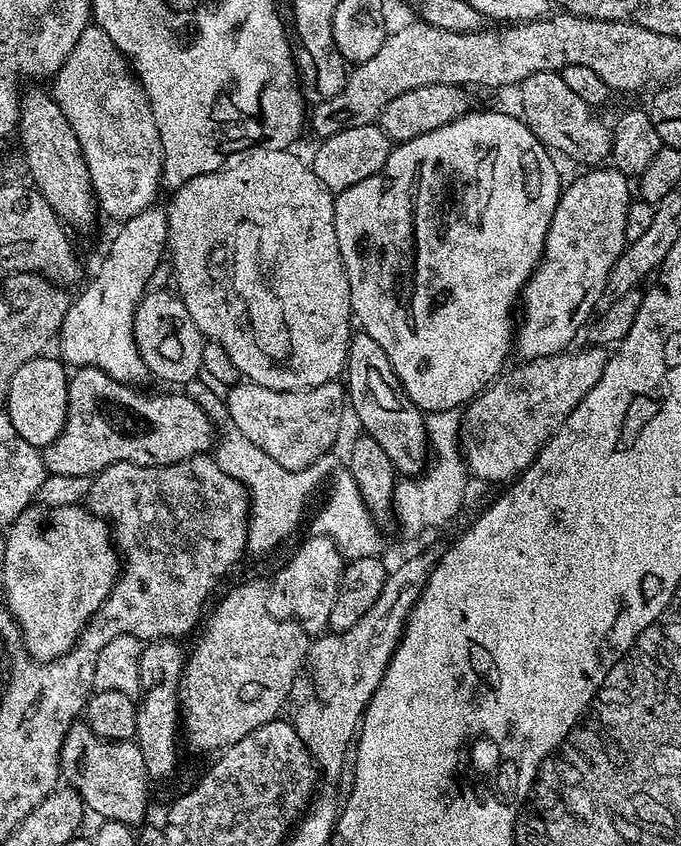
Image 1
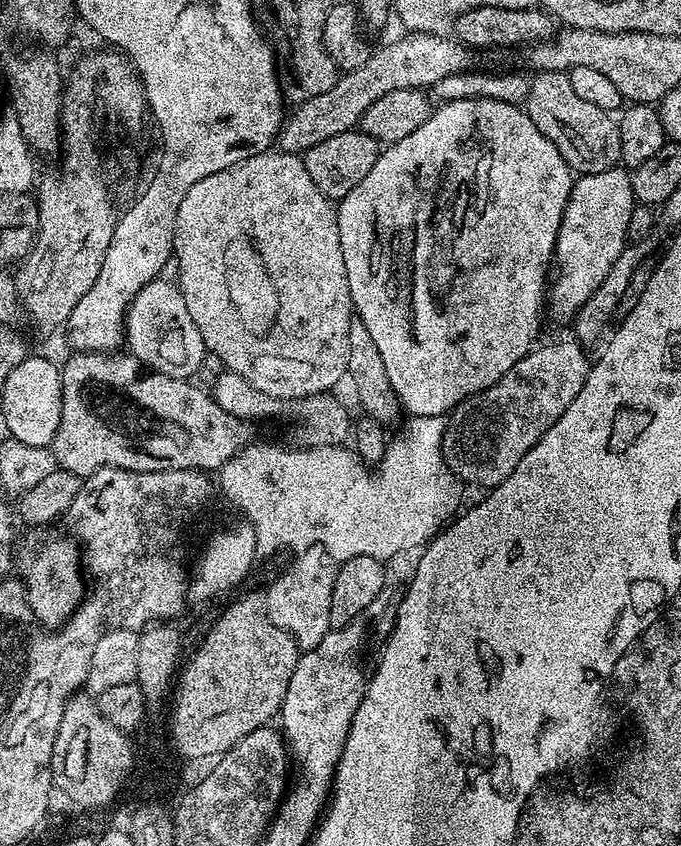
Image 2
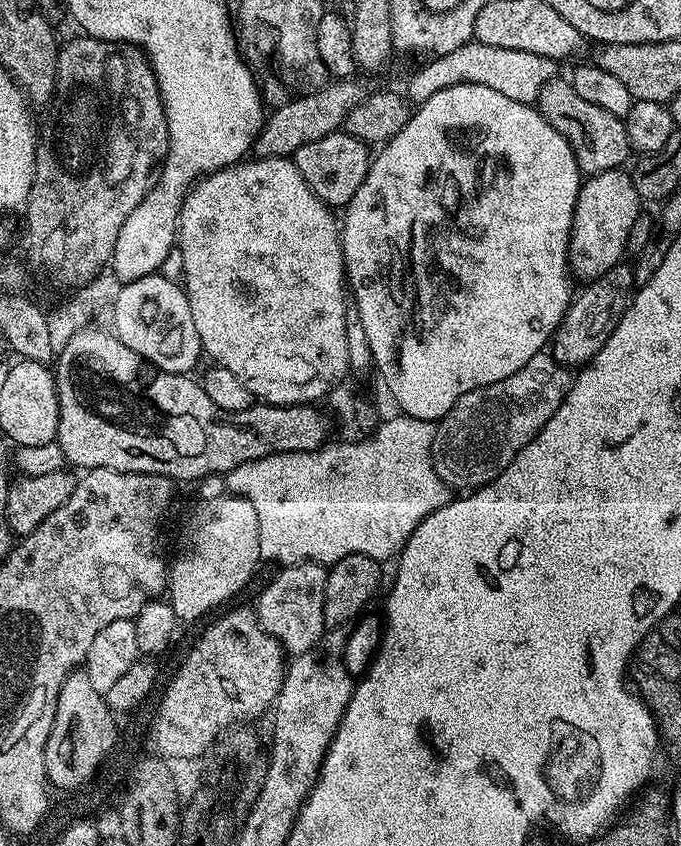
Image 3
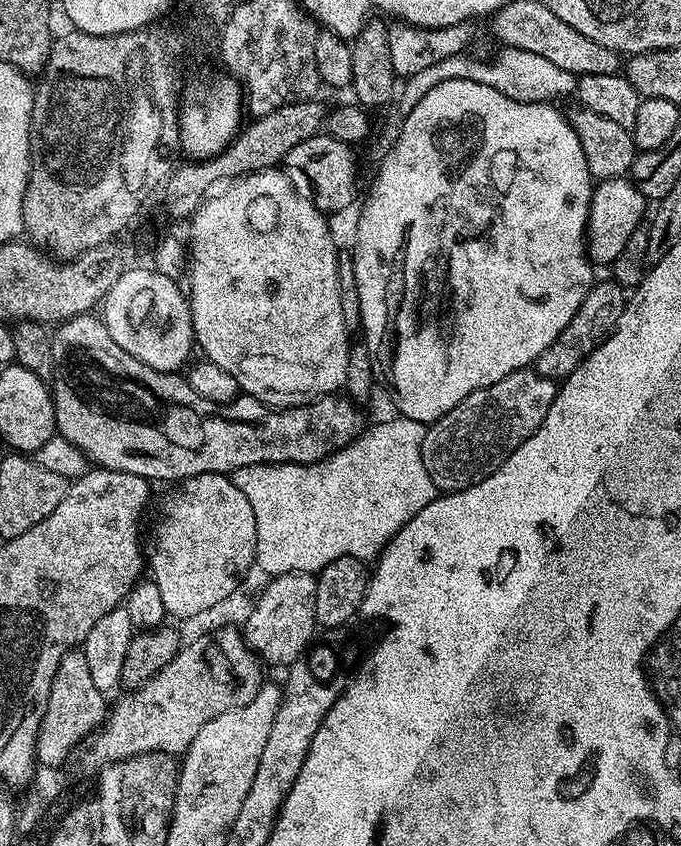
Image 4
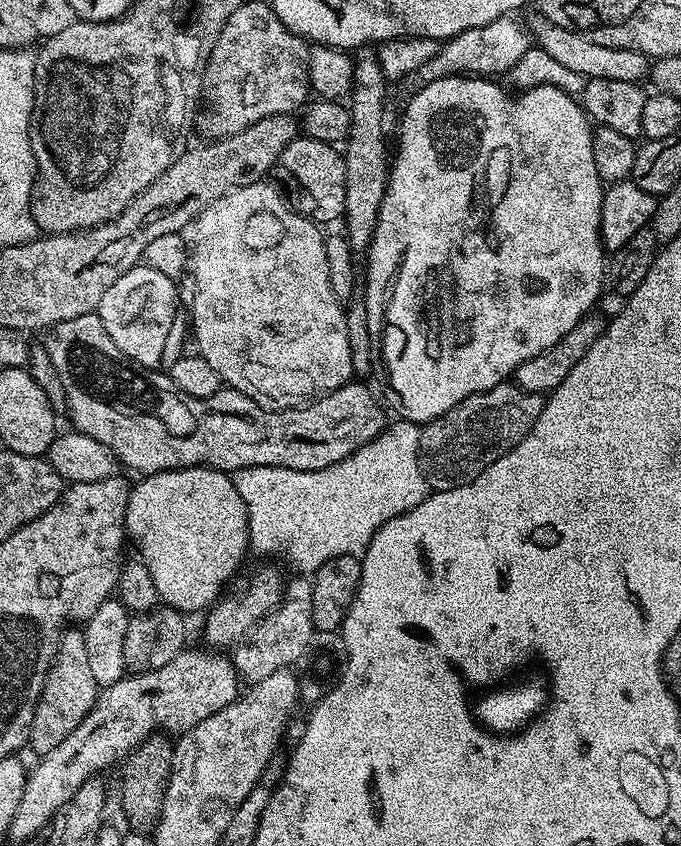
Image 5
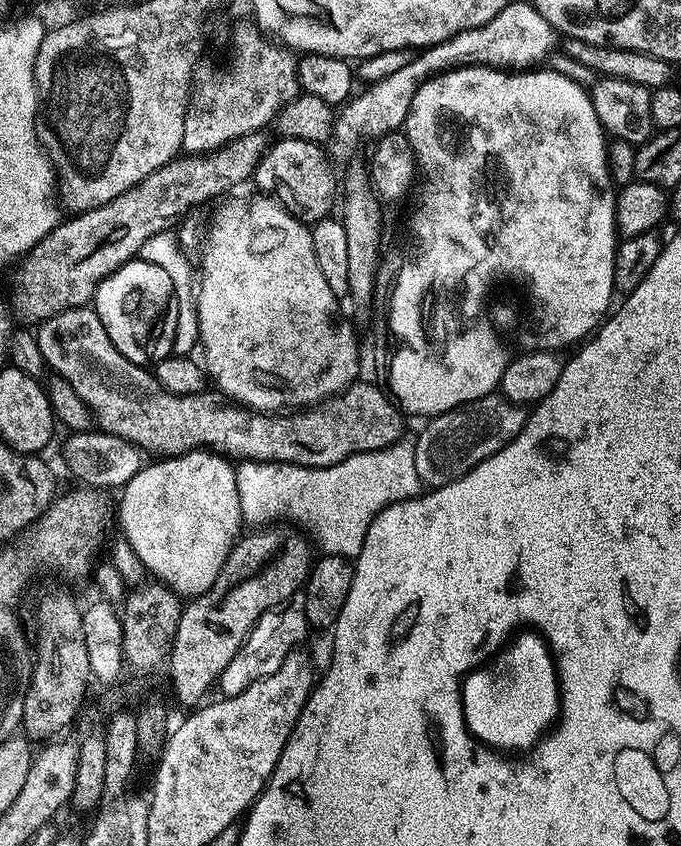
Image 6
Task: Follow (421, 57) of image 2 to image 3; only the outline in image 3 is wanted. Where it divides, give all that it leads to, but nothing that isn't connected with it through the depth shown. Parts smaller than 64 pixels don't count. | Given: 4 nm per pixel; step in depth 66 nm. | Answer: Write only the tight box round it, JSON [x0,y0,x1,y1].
[254,79,366,157]

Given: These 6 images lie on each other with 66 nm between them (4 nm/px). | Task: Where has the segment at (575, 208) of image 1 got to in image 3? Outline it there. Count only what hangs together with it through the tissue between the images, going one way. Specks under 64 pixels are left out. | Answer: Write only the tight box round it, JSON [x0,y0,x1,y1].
[568,168,642,281]

